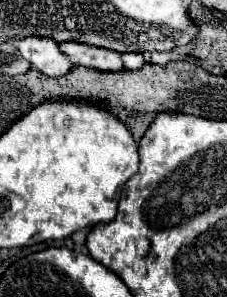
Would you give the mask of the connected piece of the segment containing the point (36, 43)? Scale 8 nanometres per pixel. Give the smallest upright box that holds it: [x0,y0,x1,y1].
[19,36,75,78]

